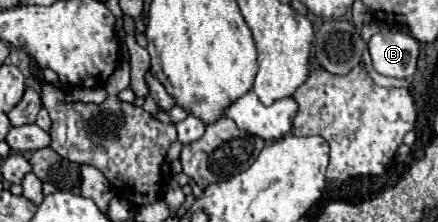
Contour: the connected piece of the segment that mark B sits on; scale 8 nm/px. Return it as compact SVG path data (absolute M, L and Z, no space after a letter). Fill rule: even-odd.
M381 31L371 37L369 53L377 73L405 79L415 73L419 43L403 31Z

